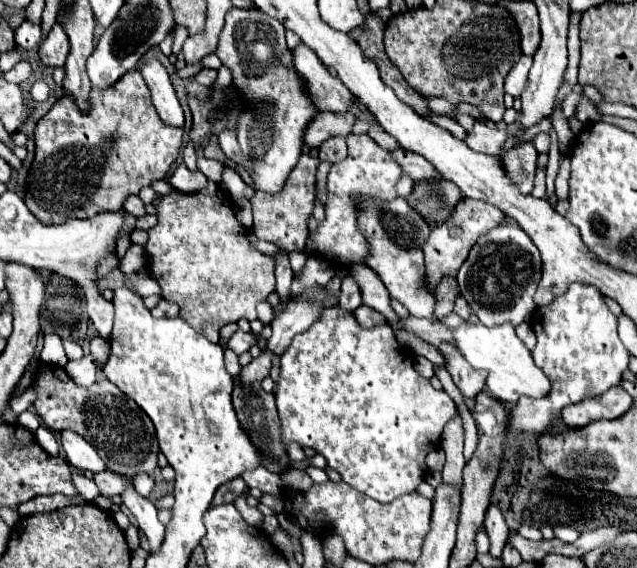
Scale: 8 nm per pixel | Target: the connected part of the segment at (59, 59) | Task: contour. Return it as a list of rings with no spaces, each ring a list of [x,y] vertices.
[[[55,24],[51,28],[51,32],[45,36],[45,40],[39,46],[39,58],[45,66],[63,66],[65,58],[69,54],[69,46],[67,46],[67,36],[63,34],[63,28],[59,24]]]

